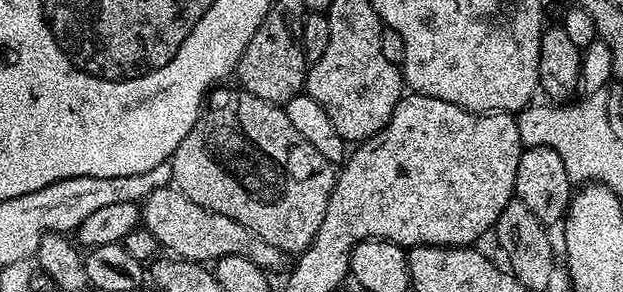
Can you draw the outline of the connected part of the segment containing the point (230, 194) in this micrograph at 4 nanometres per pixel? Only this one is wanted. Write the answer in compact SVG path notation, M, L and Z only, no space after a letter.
M224 88L213 89L207 95L206 105L201 109L200 118L194 124L194 128L190 128L186 140L182 140L182 144L178 144L178 148L172 153L170 161L172 163L173 183L176 189L181 190L186 196L190 196L190 200L194 200L194 204L198 204L202 208L210 208L222 216L230 216L230 220L238 220L238 224L246 224L246 228L250 228L250 232L258 232L258 236L262 236L262 240L274 244L289 255L299 255L300 251L308 247L314 240L318 227L322 225L322 216L326 216L328 201L332 195L332 189L336 186L337 167L333 163L328 162L326 156L320 155L294 129L294 124L290 124L289 118L286 117L283 105L267 102L266 100L258 100L258 96L254 96L242 88L235 88L236 90L220 89Z

